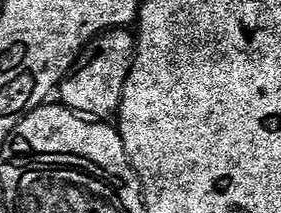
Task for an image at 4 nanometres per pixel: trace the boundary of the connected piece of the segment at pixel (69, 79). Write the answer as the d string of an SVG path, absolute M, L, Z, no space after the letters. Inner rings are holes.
M130 28L110 29L89 42L83 54L75 60L70 74L64 77L57 97L67 108L88 119L111 119L121 107L125 79L135 61L136 34Z

